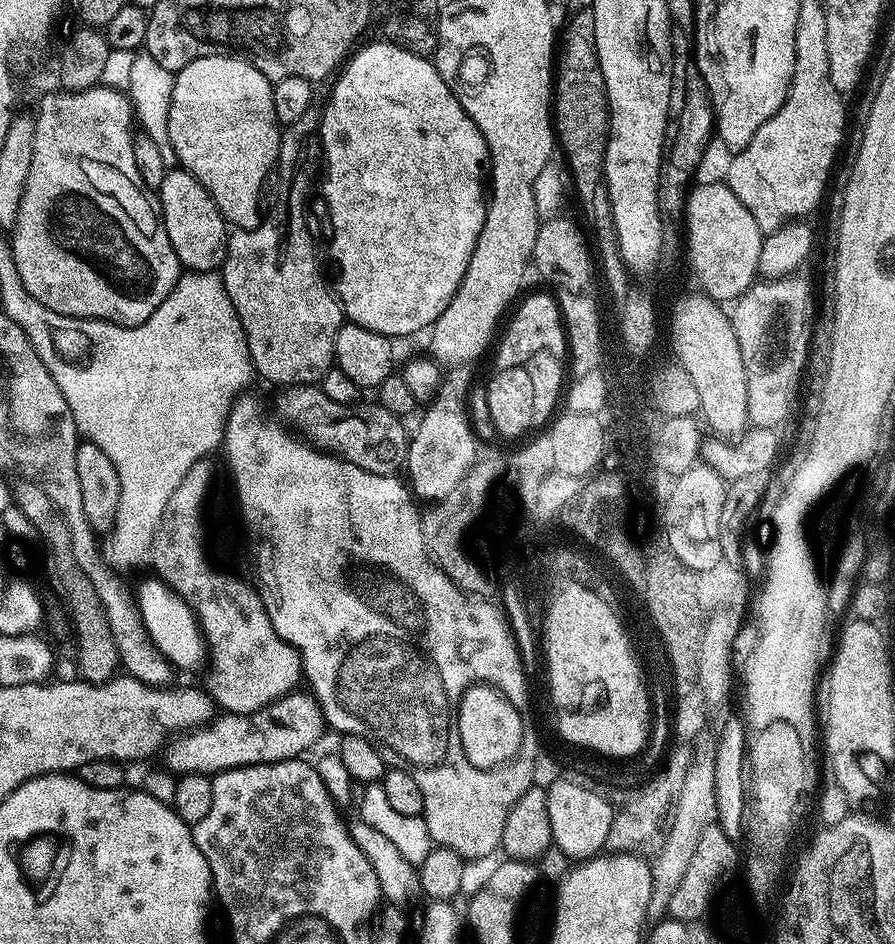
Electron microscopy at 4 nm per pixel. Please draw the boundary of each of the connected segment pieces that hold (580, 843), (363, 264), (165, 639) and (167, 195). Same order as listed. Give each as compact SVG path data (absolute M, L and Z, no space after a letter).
M559 778L553 780L553 784L547 785L546 794L546 806L550 809L552 843L572 862L583 862L601 855L606 848L607 835L610 834L614 804L608 801L607 795L577 787L577 784L564 782Z
M379 43L368 44L365 48L357 47L351 59L339 69L335 77L336 85L328 101L322 104L318 141L324 147L324 200L328 203L328 216L332 219L332 260L340 271L336 276L336 284L334 280L335 295L351 323L389 338L397 338L412 336L423 328L424 331L431 329L466 274L466 266L474 254L476 239L484 225L486 192L480 189L480 167L483 164L485 167L488 160L488 147L484 135L478 126L474 126L470 114L466 114L450 86L446 86L442 74L431 59L407 52L397 44Z
M161 578L144 580L135 589L136 602L149 638L156 649L172 663L173 669L196 668L206 660L206 641L200 631L200 622L192 611L192 605L176 592L167 581Z
M173 168L165 174L158 191L158 203L170 246L174 246L174 254L178 254L181 269L189 272L217 271L228 253L230 228L214 198L210 198L206 186L202 186L198 178L194 178L183 168Z

